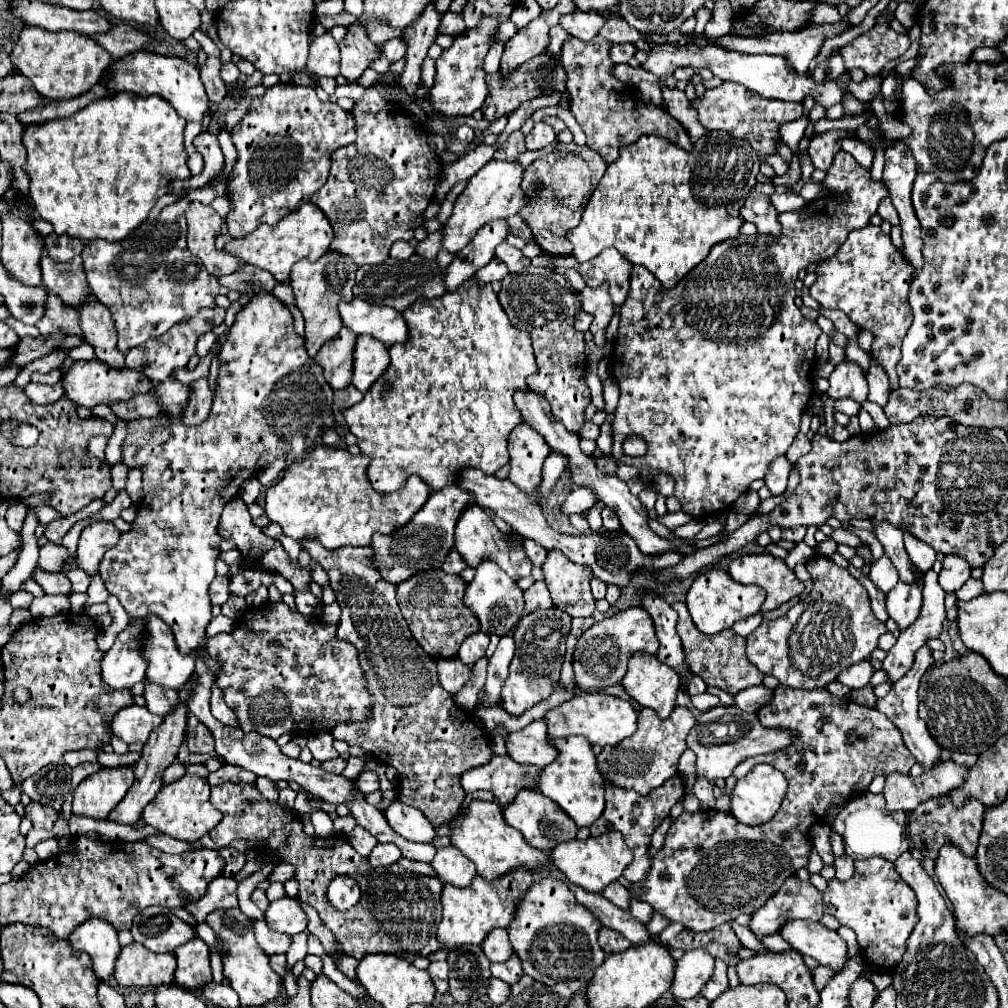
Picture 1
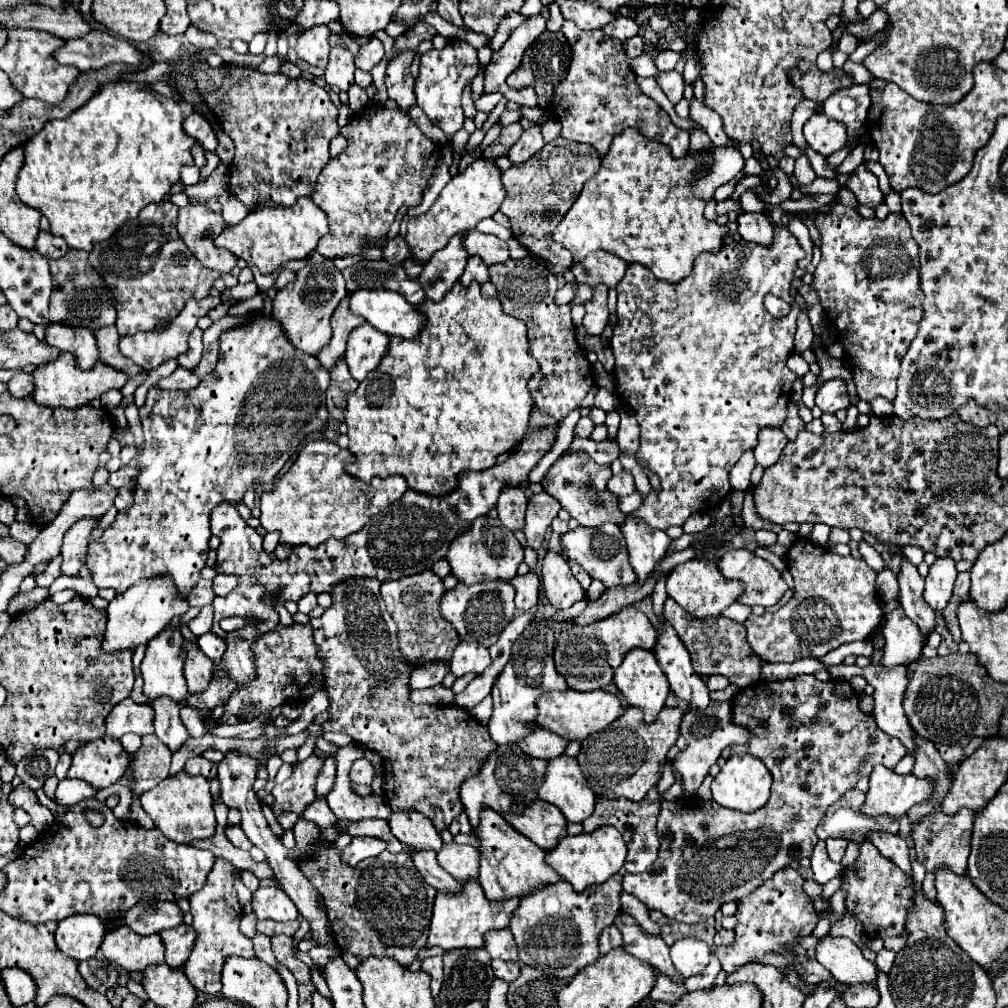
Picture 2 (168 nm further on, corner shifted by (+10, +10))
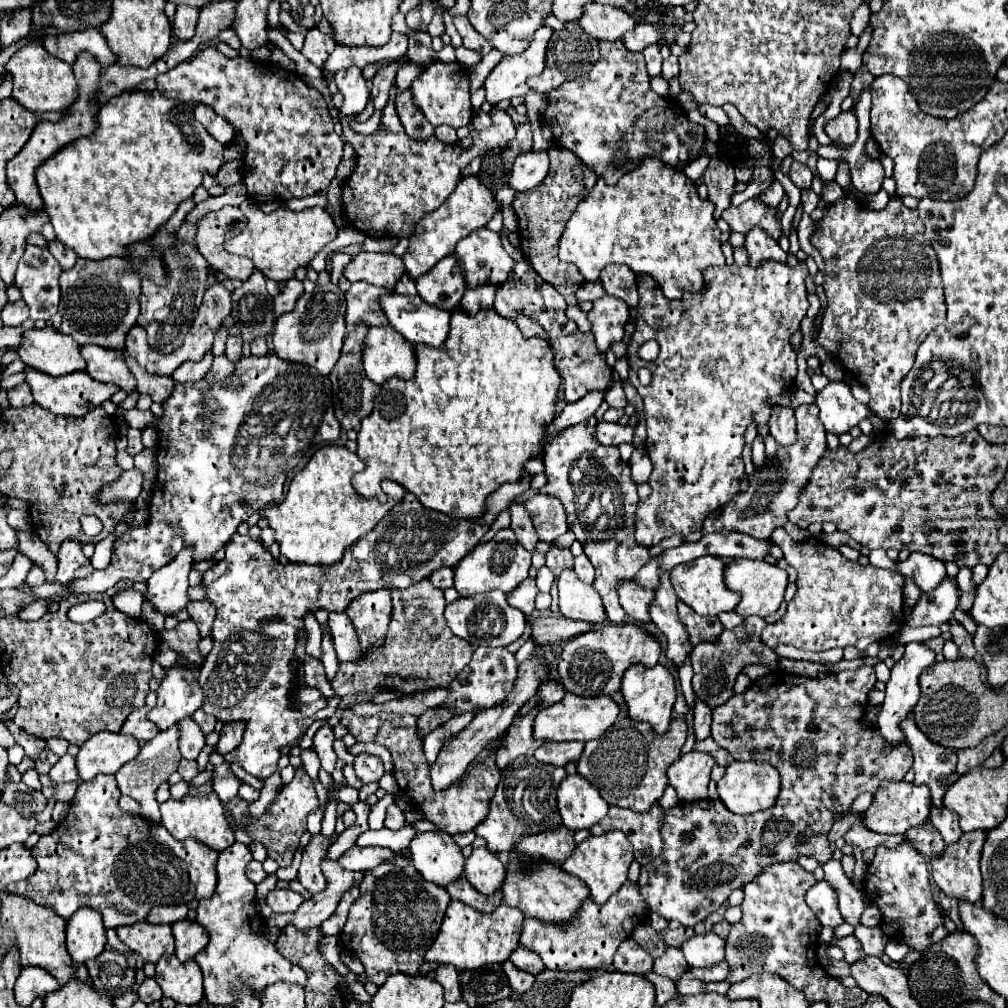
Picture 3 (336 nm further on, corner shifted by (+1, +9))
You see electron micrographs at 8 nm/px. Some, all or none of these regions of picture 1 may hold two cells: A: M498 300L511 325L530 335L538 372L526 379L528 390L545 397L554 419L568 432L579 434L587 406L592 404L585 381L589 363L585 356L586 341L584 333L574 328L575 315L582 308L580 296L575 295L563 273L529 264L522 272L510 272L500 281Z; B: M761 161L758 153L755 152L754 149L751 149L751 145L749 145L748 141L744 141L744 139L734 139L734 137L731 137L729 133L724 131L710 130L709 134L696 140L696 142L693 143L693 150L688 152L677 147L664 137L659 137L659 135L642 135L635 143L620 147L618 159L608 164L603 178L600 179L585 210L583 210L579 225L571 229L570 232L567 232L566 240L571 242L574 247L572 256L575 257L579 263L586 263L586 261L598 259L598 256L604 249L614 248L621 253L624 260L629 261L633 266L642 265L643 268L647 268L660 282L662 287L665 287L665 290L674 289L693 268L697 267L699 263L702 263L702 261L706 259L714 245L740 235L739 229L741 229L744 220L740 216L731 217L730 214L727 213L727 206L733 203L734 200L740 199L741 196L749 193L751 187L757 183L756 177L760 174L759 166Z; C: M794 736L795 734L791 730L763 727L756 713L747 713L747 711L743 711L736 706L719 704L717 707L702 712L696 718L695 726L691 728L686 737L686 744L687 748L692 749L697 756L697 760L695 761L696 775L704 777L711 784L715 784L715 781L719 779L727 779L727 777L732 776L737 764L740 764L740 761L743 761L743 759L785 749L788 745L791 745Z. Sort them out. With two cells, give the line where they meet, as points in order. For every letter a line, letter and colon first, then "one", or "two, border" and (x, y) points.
A: one
B: one
C: one

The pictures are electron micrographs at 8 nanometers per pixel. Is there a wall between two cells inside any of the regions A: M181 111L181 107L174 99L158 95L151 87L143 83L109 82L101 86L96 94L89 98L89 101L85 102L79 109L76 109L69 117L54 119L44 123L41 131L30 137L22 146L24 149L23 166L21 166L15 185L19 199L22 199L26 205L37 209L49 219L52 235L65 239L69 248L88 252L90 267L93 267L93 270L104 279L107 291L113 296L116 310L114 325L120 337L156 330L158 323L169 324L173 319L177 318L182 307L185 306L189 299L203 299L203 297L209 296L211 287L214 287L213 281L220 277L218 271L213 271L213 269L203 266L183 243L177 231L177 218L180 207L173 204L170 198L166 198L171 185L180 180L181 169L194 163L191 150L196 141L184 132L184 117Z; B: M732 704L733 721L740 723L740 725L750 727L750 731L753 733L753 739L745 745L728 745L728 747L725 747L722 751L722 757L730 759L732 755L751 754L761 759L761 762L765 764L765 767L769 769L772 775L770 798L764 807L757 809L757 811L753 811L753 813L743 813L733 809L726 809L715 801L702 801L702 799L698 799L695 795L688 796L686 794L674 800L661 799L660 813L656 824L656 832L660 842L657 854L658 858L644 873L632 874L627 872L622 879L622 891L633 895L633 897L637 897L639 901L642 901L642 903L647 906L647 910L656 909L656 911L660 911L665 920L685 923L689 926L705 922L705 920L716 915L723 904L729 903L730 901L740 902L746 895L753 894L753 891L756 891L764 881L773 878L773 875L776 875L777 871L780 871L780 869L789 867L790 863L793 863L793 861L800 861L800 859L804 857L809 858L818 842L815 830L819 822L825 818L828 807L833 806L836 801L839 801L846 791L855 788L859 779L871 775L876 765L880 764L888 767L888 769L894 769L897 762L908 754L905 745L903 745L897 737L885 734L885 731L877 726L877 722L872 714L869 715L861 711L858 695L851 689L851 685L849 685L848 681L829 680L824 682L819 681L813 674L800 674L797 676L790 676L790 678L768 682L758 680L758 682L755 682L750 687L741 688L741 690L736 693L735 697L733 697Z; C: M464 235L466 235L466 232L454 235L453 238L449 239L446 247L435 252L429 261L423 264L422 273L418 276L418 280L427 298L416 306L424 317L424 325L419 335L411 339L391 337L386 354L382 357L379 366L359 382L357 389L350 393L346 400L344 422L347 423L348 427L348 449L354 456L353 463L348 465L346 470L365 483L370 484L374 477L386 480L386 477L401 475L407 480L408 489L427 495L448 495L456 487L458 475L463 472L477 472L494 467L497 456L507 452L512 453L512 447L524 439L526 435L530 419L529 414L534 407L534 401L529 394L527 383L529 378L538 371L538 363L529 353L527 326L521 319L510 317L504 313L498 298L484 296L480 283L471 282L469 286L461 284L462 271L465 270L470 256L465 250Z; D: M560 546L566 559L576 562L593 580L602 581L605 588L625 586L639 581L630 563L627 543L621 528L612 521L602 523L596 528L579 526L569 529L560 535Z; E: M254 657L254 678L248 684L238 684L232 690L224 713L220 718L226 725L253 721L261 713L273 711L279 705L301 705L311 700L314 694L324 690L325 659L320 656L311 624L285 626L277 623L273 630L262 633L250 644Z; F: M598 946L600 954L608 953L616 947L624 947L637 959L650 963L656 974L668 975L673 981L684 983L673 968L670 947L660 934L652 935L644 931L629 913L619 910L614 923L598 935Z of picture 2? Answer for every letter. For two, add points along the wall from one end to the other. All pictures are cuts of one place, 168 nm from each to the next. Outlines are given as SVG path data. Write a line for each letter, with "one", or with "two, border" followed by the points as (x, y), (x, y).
A: two, border (166, 198), (147, 204), (135, 218), (123, 222), (107, 238), (98, 240), (89, 252)
B: one
C: two, border (459, 280), (438, 301), (430, 298), (426, 299)
D: one
E: one
F: two, border (611, 924), (621, 933), (624, 946)

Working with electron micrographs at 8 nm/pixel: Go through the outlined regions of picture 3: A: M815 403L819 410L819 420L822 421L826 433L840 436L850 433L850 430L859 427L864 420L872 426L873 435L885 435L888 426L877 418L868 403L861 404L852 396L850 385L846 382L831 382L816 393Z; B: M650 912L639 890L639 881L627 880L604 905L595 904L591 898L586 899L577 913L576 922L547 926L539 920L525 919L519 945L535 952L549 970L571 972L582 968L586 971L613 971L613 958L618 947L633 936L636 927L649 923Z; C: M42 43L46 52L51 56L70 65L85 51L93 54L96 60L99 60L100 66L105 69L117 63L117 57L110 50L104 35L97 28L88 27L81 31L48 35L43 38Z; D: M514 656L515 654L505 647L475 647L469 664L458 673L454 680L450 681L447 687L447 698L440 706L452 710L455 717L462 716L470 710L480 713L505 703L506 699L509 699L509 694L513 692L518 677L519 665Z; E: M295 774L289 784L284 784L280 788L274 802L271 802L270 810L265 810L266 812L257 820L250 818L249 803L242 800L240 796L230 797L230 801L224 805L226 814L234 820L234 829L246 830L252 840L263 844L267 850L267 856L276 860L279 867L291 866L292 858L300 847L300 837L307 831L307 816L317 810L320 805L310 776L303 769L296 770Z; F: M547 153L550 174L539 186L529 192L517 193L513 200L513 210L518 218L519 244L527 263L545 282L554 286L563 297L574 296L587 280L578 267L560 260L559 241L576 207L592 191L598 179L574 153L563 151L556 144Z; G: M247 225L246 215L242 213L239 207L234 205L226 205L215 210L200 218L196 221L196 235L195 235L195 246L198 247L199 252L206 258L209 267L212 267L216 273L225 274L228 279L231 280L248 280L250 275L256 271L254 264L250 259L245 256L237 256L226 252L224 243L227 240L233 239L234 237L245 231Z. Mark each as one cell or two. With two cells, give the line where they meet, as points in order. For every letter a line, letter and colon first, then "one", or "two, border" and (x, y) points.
A: one
B: one
C: one
D: one
E: one
F: one
G: one

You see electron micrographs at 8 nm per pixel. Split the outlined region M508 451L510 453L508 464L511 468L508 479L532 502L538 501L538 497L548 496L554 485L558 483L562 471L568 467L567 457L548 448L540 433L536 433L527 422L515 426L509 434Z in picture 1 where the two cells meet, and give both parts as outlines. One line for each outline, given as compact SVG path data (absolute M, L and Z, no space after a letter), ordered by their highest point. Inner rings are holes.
M523 422L515 426L508 438L510 472L508 479L530 501L538 501L539 485L545 459L551 453L547 443L535 429Z
M552 450L543 464L542 481L540 481L539 485L539 498L550 494L550 491L558 483L560 475L566 467L568 467L567 457L562 453Z

